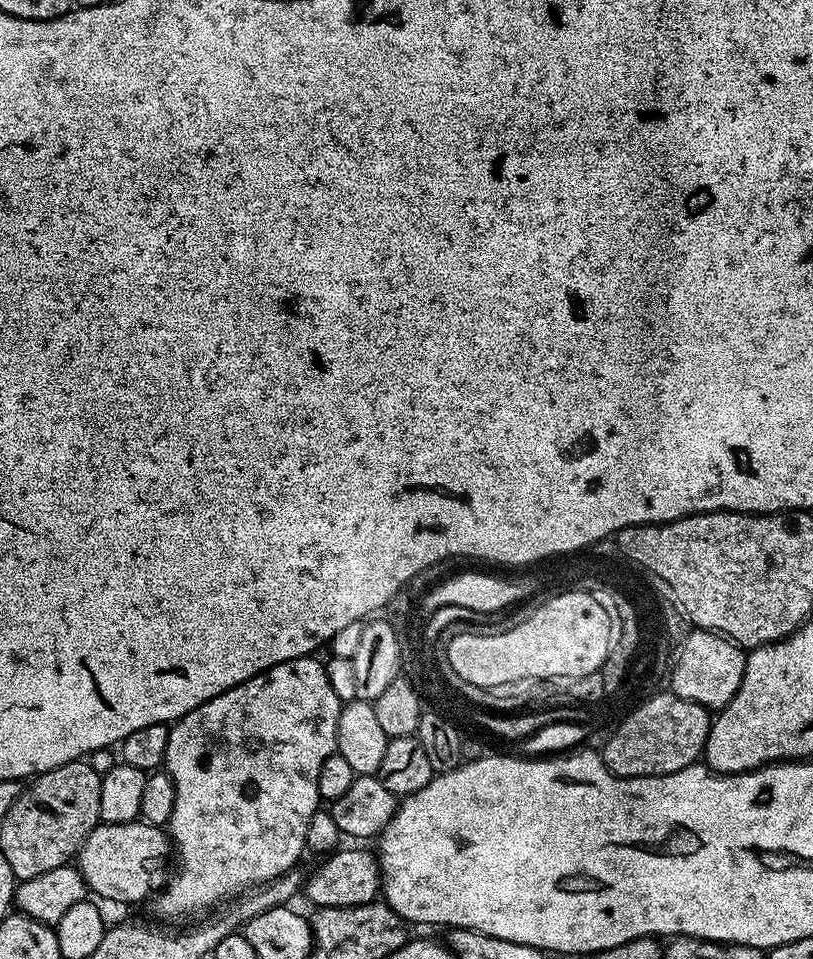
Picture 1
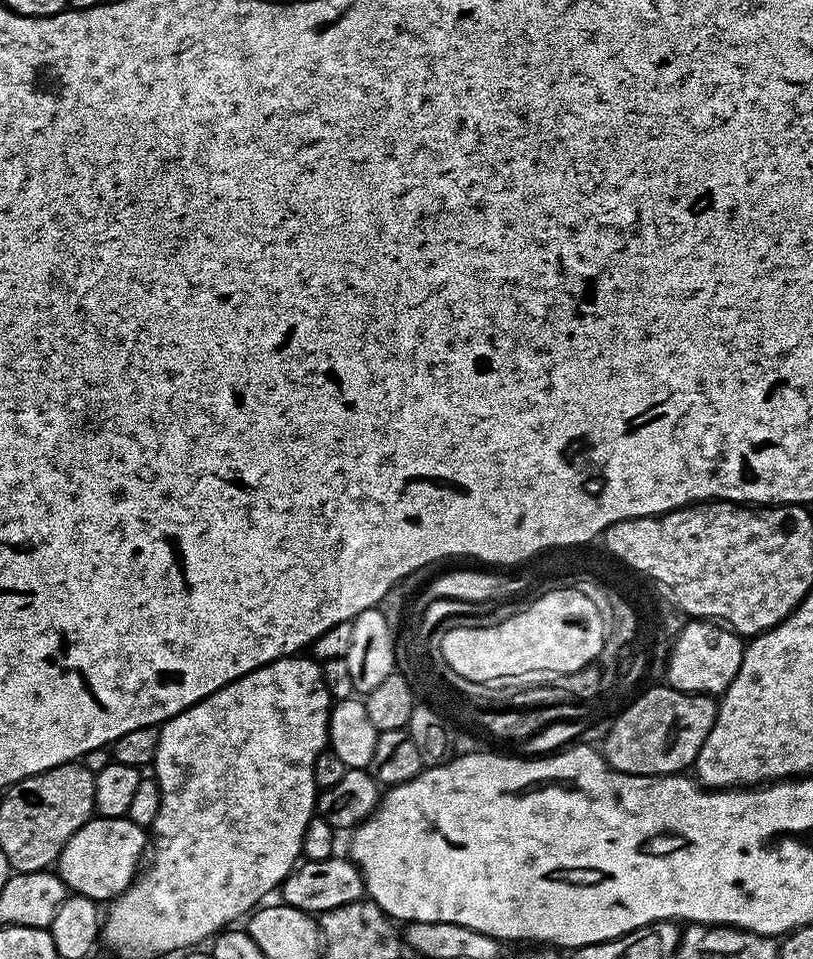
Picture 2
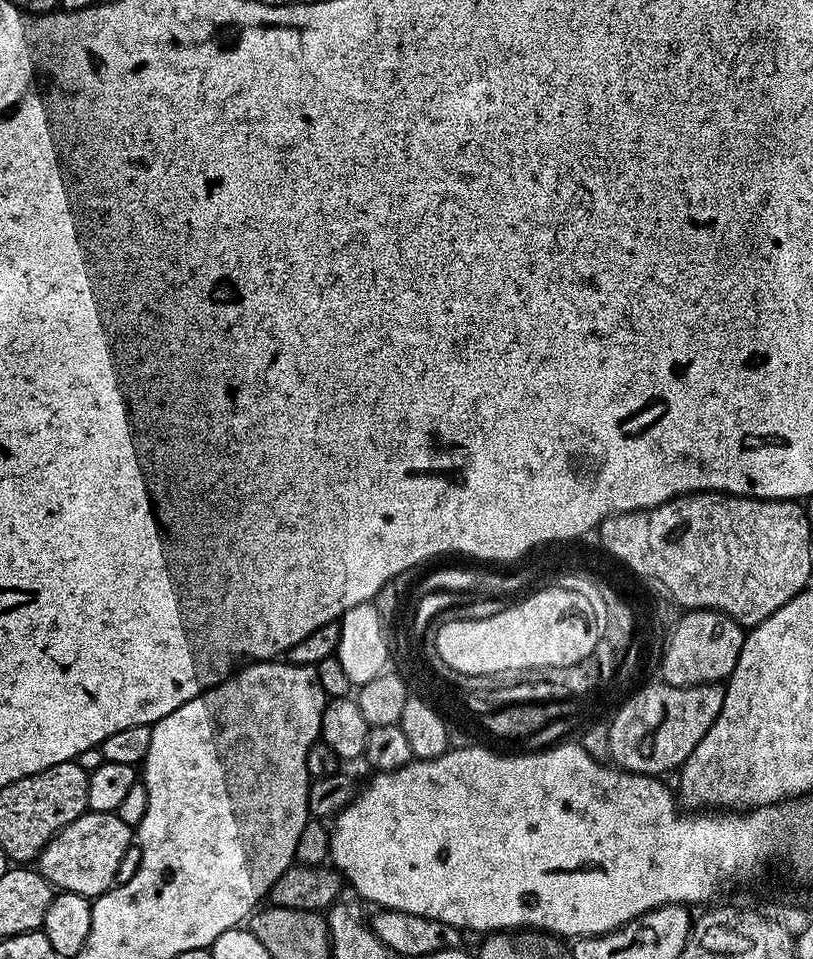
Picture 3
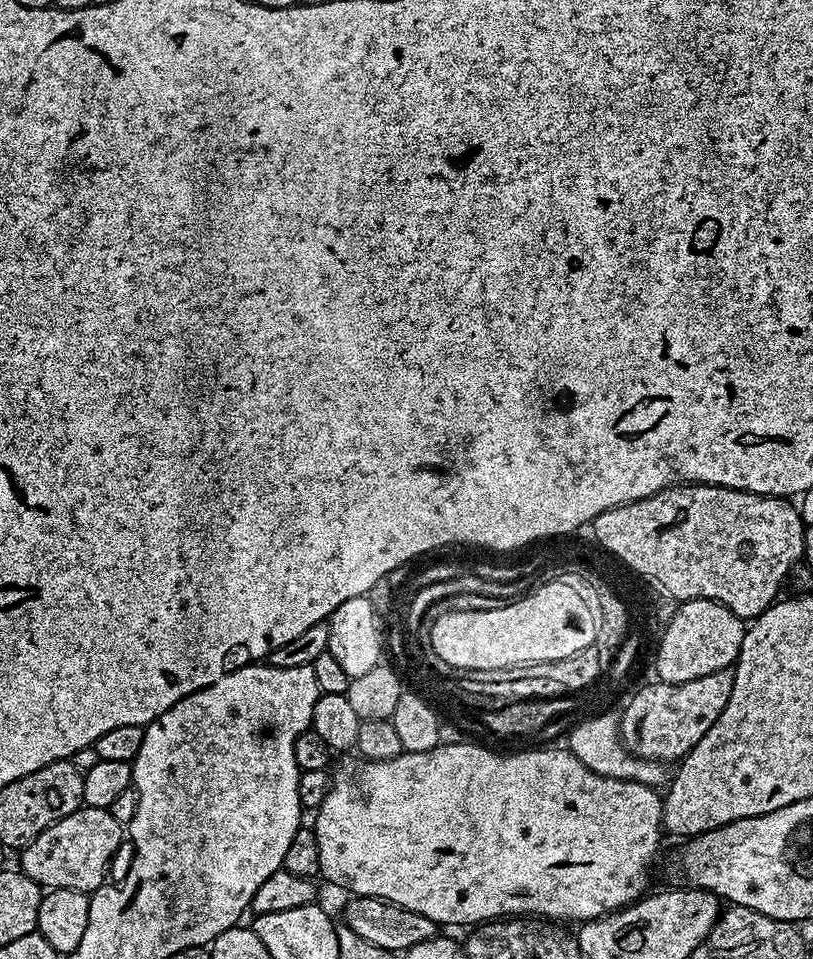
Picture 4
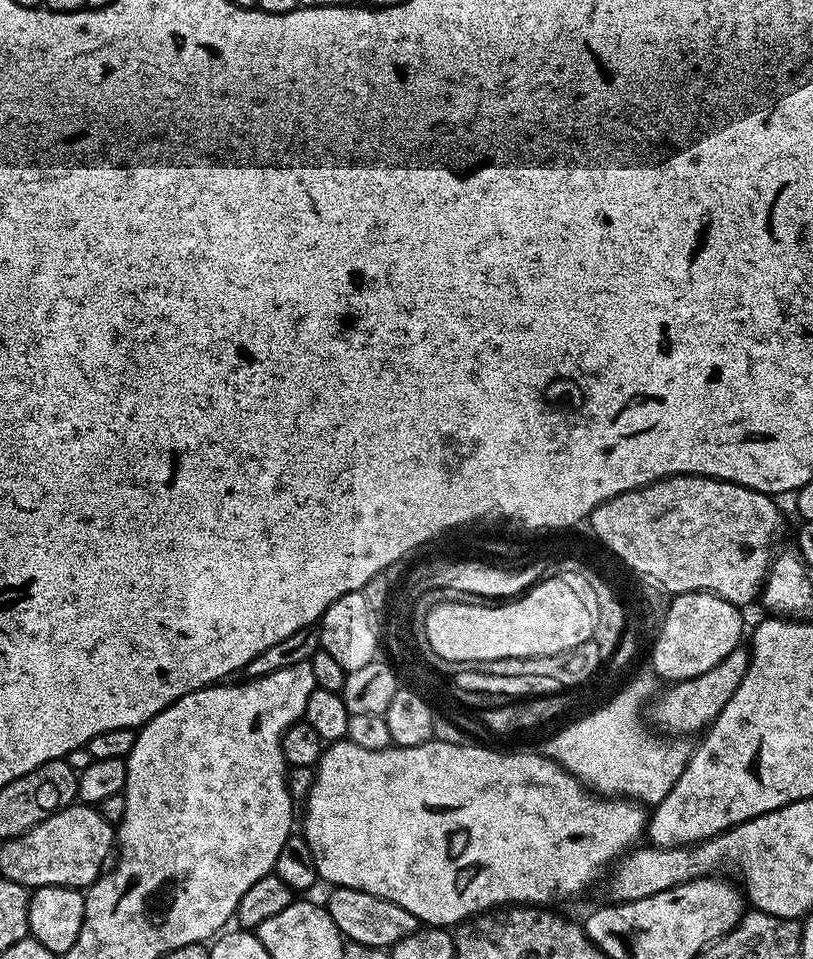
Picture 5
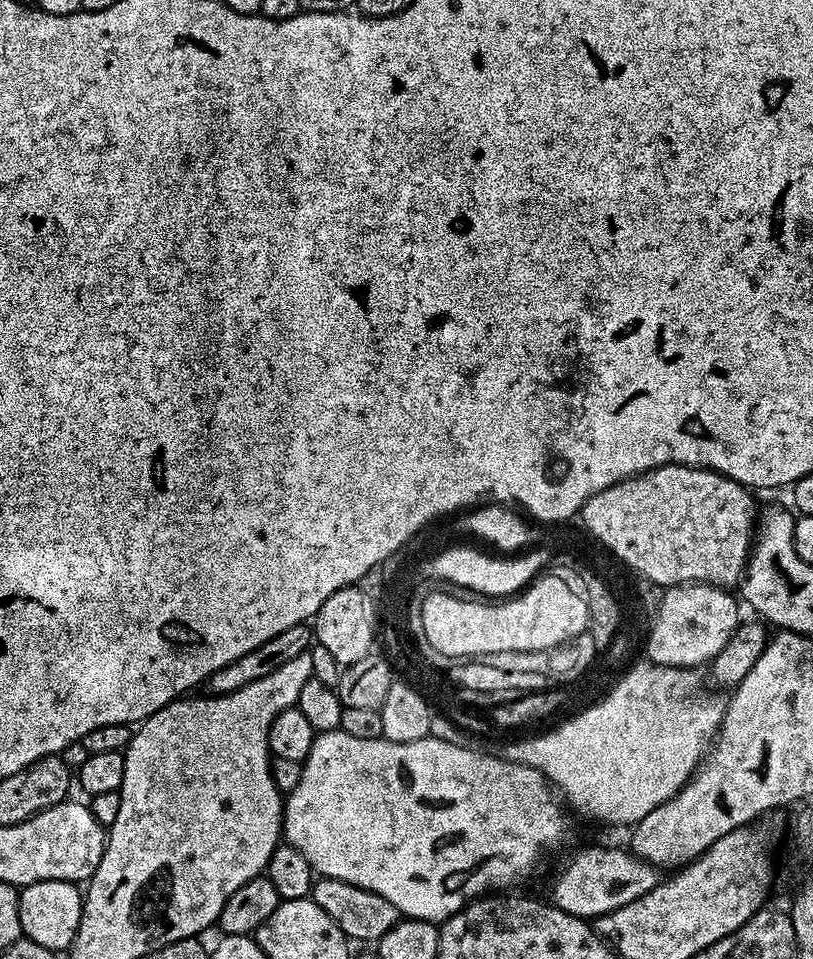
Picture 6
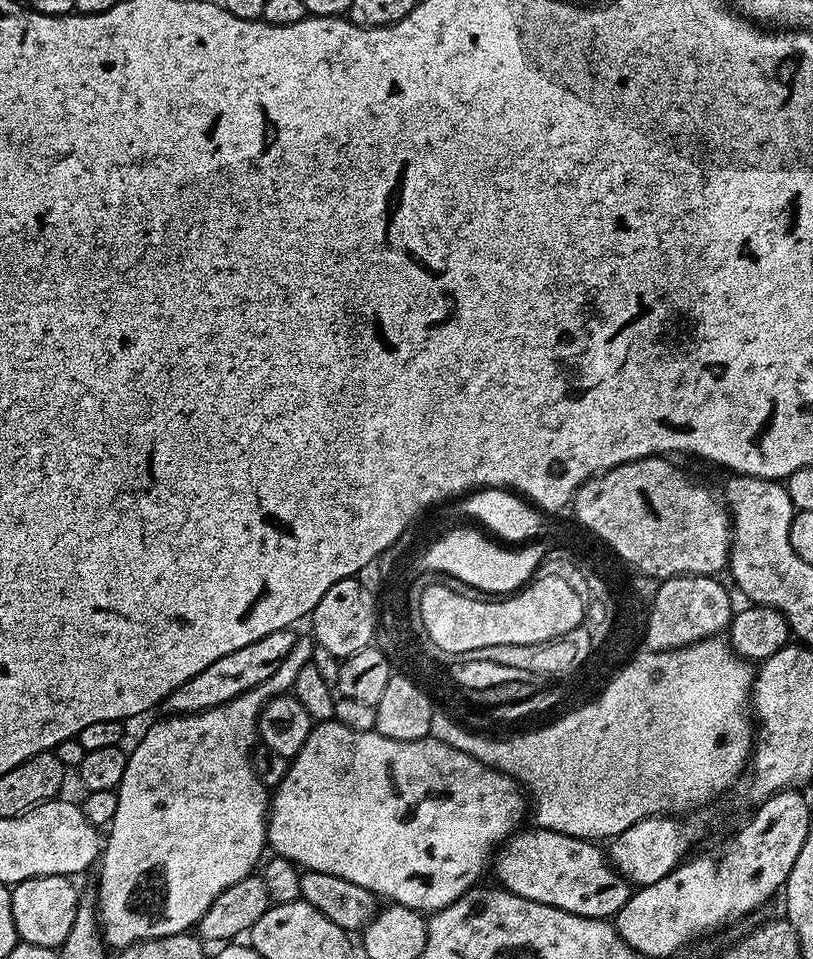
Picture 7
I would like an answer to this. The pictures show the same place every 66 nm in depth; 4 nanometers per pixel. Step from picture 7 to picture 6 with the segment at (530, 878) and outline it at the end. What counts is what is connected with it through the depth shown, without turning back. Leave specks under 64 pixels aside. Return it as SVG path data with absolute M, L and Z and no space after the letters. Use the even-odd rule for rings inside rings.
M580 848L552 880L547 899L566 914L585 918L609 916L614 910L650 894L662 879L661 869L639 860L631 851L620 848Z

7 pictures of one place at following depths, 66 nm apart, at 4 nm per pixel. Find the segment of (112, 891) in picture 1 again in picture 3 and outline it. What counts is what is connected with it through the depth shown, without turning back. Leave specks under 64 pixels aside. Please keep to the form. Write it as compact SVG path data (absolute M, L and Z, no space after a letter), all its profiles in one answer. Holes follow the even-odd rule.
M115 812L82 813L70 826L66 826L41 850L38 870L62 892L82 894L89 898L101 896L117 883L116 875L128 856L128 847L133 847L134 830L122 822Z

